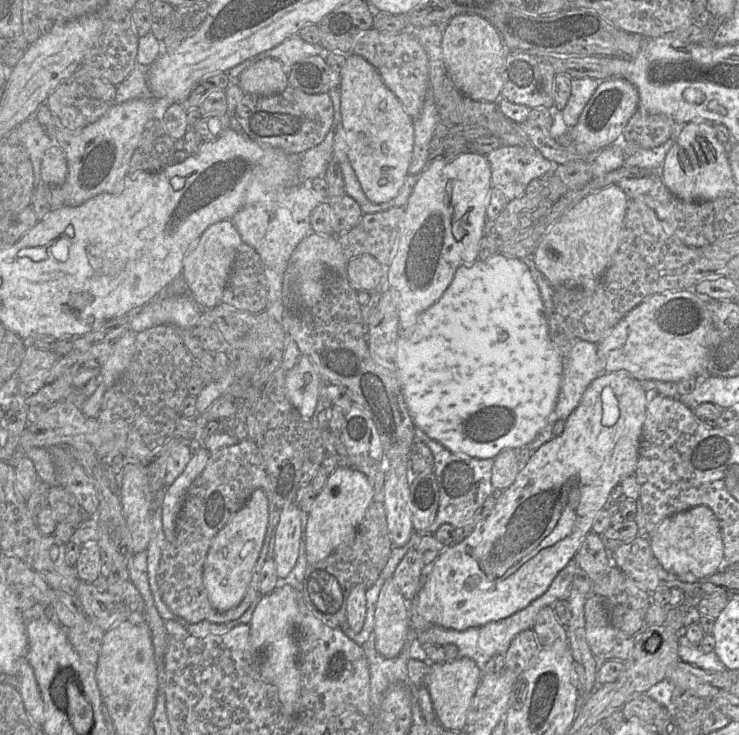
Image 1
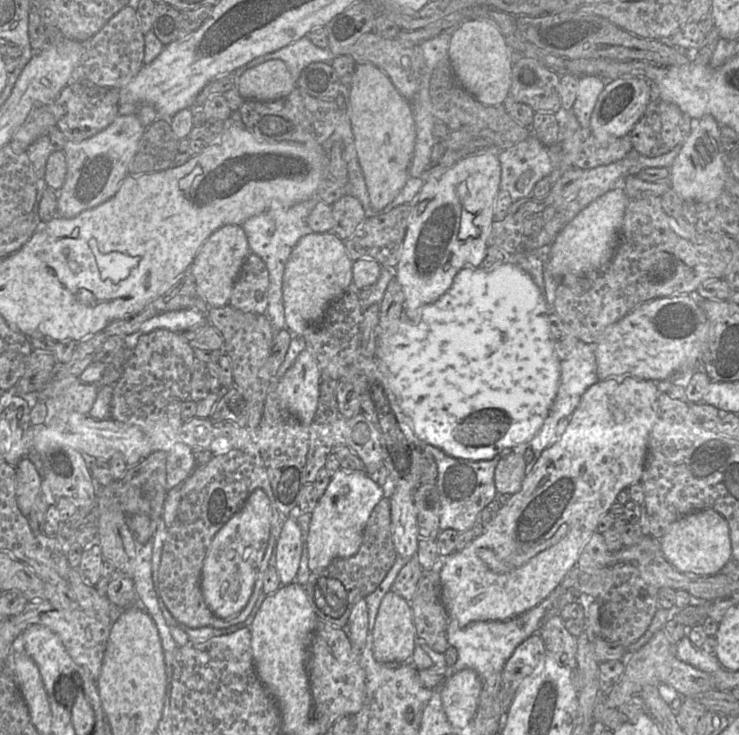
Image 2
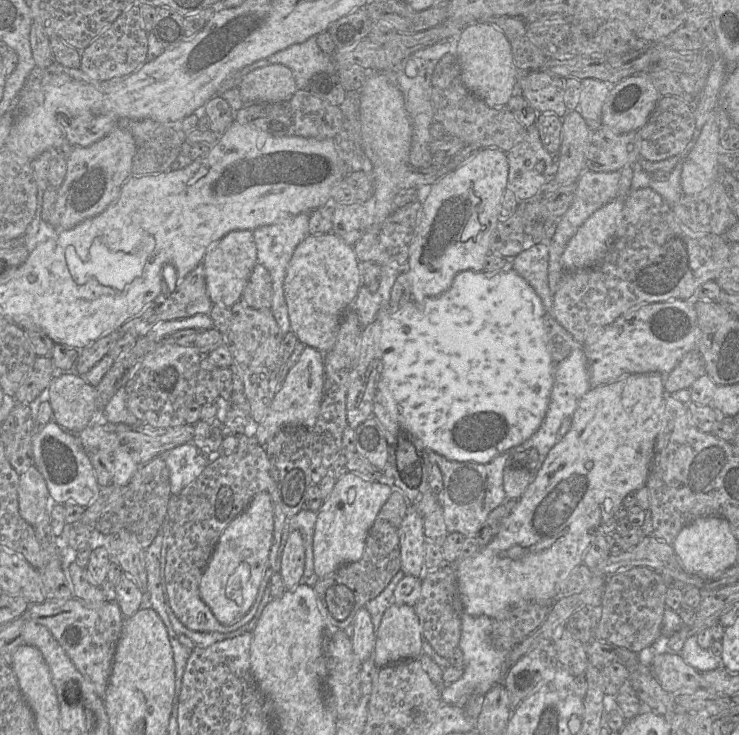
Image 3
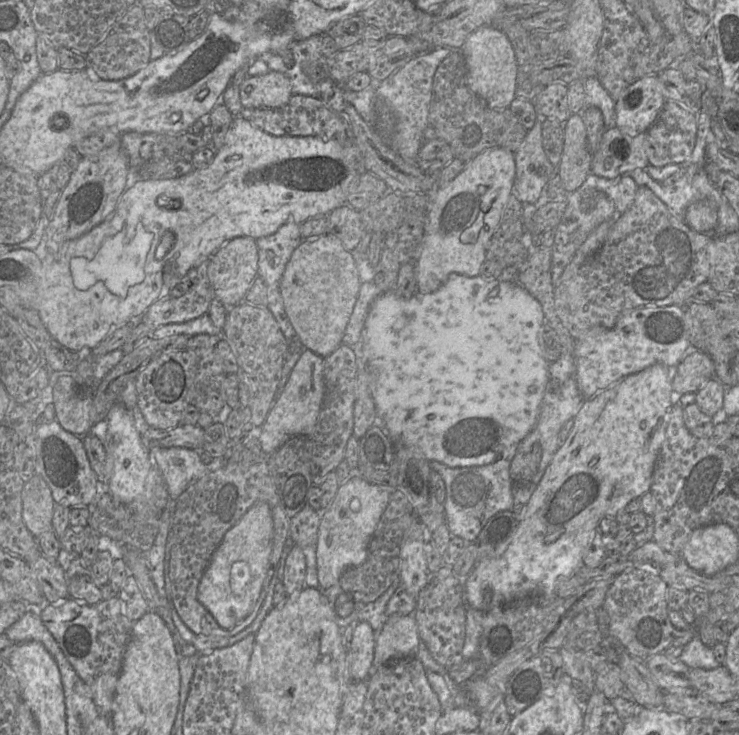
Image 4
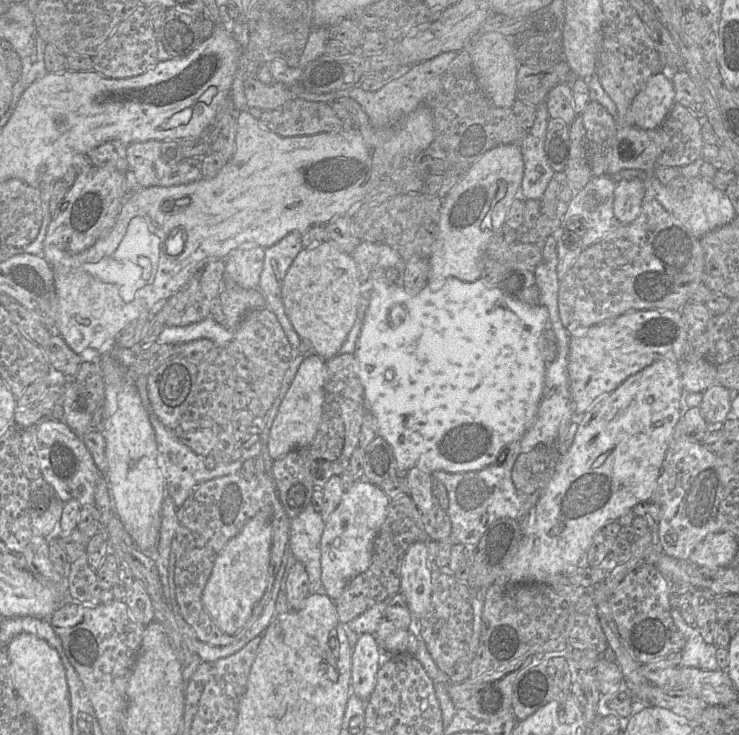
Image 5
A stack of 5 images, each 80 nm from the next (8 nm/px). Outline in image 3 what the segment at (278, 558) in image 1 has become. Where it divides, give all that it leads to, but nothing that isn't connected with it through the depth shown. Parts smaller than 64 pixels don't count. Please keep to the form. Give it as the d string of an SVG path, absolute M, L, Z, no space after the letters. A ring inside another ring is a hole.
M291 530L281 553L279 574L286 590L293 590L302 583L305 566L305 549L299 531Z

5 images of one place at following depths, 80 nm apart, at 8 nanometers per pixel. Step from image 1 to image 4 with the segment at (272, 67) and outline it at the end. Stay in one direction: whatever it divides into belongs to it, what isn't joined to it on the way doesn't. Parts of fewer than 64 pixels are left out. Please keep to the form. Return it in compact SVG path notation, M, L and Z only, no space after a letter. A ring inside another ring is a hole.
M278 71L247 77L239 86L243 107L280 108L285 106L292 95L290 79Z

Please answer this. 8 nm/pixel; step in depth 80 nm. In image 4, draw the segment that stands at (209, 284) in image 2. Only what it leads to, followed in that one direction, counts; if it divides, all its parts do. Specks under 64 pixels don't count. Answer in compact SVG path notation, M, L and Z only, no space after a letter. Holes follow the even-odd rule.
M239 236L228 240L210 257L208 276L215 299L227 307L233 307L245 298L246 293L258 276L258 248L254 238Z

